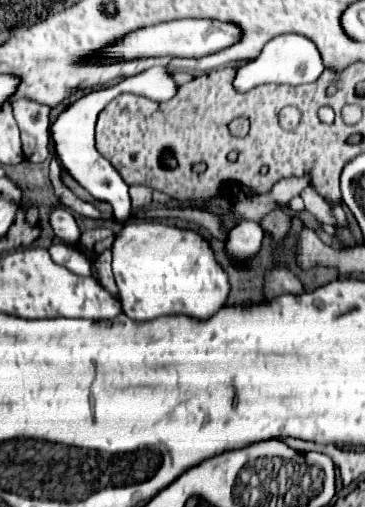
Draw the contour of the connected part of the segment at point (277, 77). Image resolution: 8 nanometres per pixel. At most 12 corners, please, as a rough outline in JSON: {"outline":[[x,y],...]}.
{"outline":[[278,35],[234,85],[304,85],[324,69],[304,35]]}

